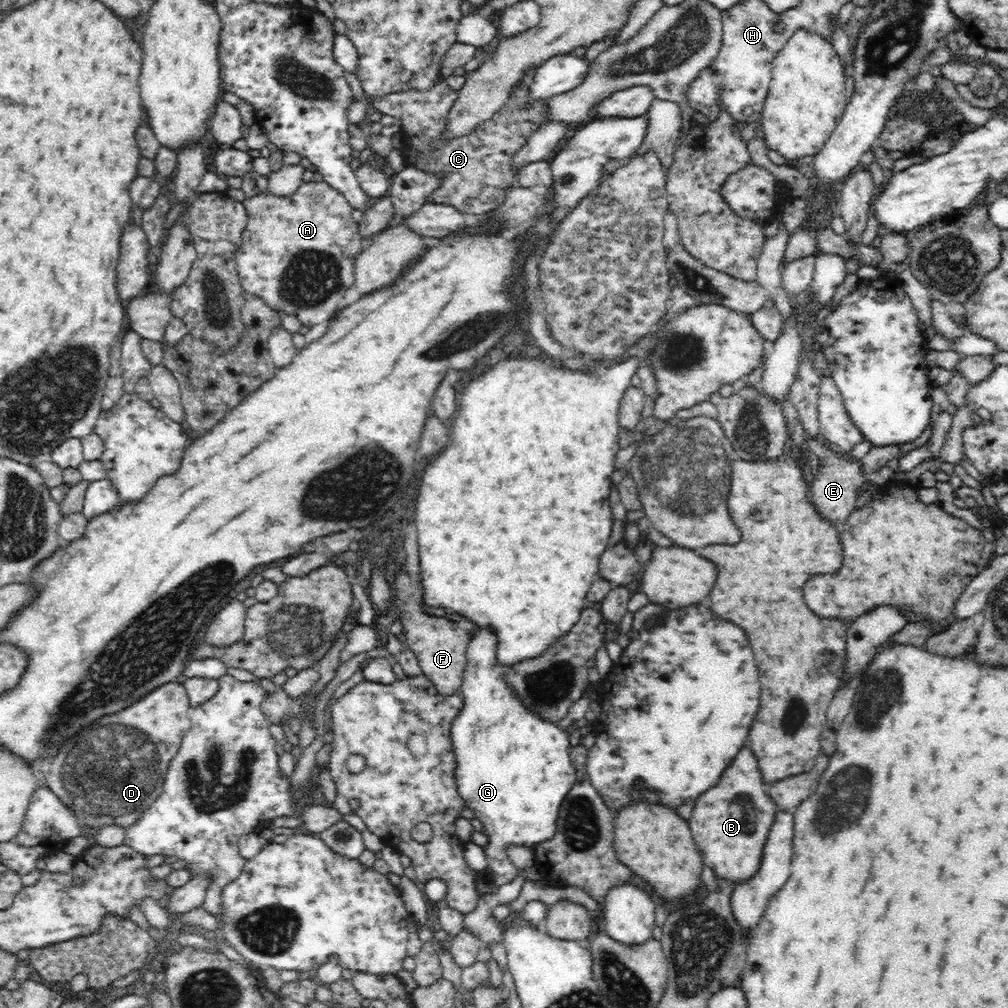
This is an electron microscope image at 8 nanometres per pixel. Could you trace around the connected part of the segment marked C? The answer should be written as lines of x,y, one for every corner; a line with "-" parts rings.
532,68
522,82
511,92
509,102
504,104
490,120
479,124
472,132
468,132
466,136
458,136
456,138
443,138
443,132
447,123
447,114
451,110
453,104
458,100
458,90
451,89
445,80
432,84
432,88
428,90
409,90
409,92
396,92
384,97
376,99
368,99
366,102
371,104
371,111
379,111
382,114
390,114
397,120
401,120
401,132
403,155
405,156
405,164
414,166
420,171
426,173
434,173
442,177
442,184
428,196
428,201
434,204
450,205
464,214
483,215
488,211
494,210
499,204
502,204
506,191
512,186
516,186
518,180
517,172
511,165
512,157
519,152
528,140
529,136
540,126
547,122
547,100
530,99
529,84
532,82
533,74
536,68

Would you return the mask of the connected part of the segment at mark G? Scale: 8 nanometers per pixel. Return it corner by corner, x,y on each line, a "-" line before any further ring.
480,628
476,633
472,633
470,644
467,646
466,664
464,667
463,681
459,688
459,693
463,697
463,707
452,721
449,737
451,738
451,745
453,753
456,755
455,761
455,774
456,774
456,787
460,797
464,799
467,808
474,812
474,816
478,819
484,827
483,833
488,836
488,844
483,846
484,855
486,855
486,868
489,882
494,888
512,882
518,874
518,869
512,863
507,854
508,846
516,845
534,850
538,844
550,841
556,834
556,824
559,818
560,808
563,807
564,799
567,798
568,792
576,785
576,770
573,762
571,761
569,748
573,746
577,735
575,730
568,729
562,731
551,720
544,720
540,718
535,712
530,712
523,704
522,701
511,691
507,680
505,680
506,666
499,664
496,658
497,653
497,638
496,633
491,628

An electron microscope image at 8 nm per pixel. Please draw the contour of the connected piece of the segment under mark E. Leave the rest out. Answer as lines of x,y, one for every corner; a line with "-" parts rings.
815,438
804,440
803,446
820,458
818,469
811,474
810,486
813,504
815,504
820,516
823,516
835,526
836,524
841,526
854,511
858,489
871,483
871,481
866,481
870,480
870,476
864,476
859,460
848,461
845,454
836,454
836,449
833,446
825,447

